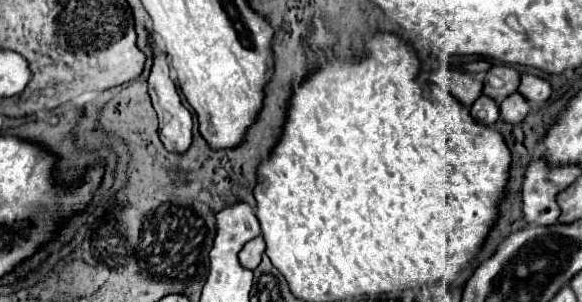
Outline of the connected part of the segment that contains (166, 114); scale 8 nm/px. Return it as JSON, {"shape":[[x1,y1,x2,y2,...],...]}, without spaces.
{"shape":[[150,35,148,39,148,47,152,51,152,73,148,77,148,89,150,89,150,97,152,97,152,105,158,113,158,121,160,121,160,139,164,143,164,147,172,153,184,153,190,143,192,143,192,115,190,111,182,105,182,99,176,91,174,81,170,79,170,61,168,55,158,47,158,43,154,41,154,37]]}

